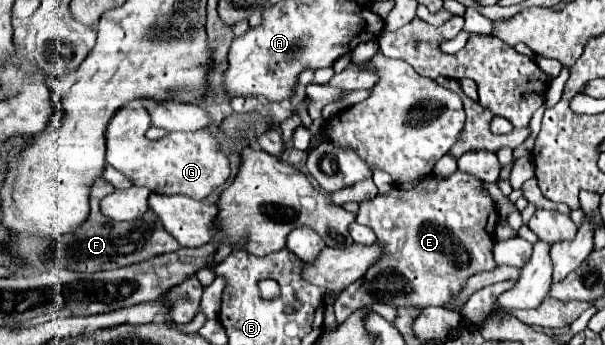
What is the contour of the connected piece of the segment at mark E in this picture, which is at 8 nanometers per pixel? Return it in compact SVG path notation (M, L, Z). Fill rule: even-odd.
M456 170L448 178L438 178L434 174L426 178L418 178L418 182L406 182L402 186L394 186L386 194L376 194L374 198L360 202L360 210L356 214L356 222L374 230L378 242L382 242L384 254L382 258L366 272L364 278L350 284L334 302L336 326L340 326L352 312L362 306L384 302L390 306L444 306L448 300L458 296L464 288L470 274L482 270L494 270L496 262L492 258L494 244L494 228L496 228L496 206L490 194L484 190L484 182L474 178L472 174L464 174Z

